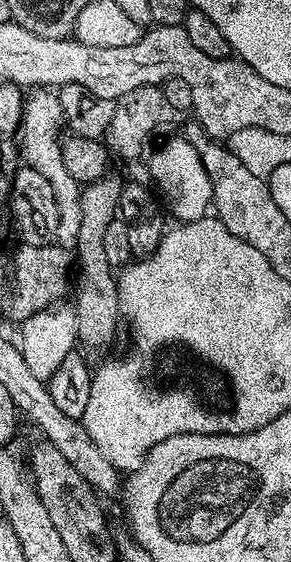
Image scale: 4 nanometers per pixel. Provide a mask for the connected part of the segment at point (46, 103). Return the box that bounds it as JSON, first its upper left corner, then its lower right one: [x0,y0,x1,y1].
[18,88,82,248]

